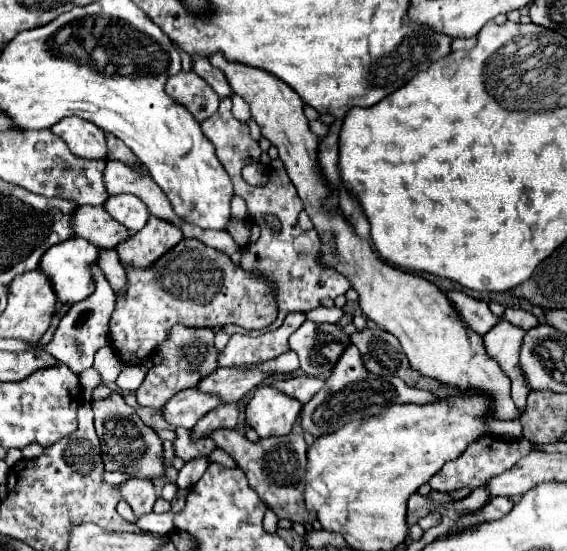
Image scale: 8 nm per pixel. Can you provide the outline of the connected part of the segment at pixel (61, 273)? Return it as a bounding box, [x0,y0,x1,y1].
[40,237,100,303]

